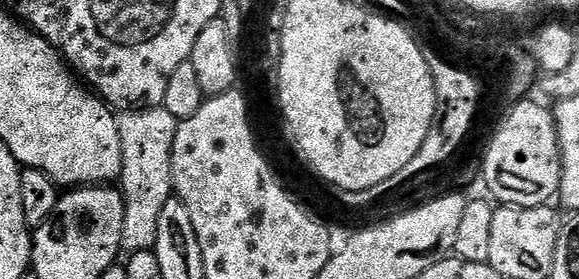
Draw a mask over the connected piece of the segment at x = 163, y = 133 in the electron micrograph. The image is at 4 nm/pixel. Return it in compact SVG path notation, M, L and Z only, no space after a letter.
M144 106L125 112L128 113L118 120L122 142L122 170L118 184L124 193L124 229L120 246L128 254L151 252L158 238L158 214L162 214L162 206L174 196L172 147L178 122L163 106Z

